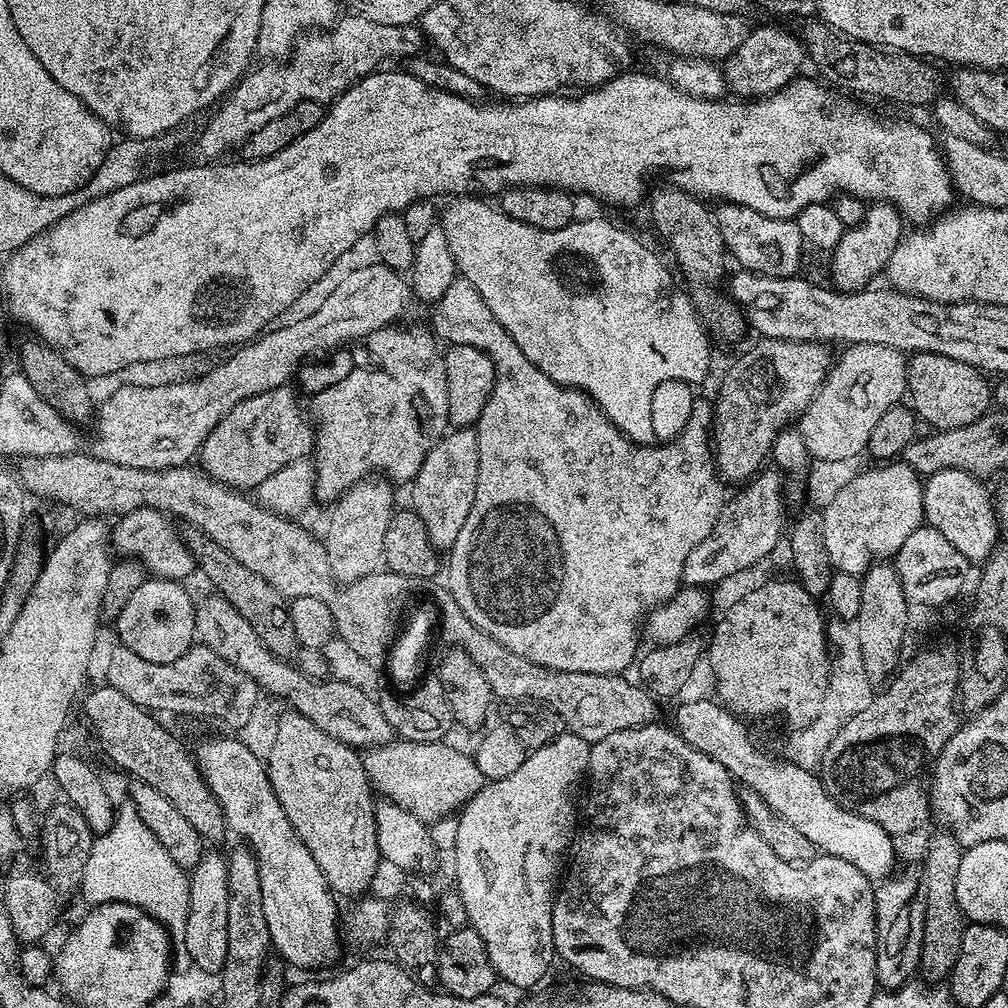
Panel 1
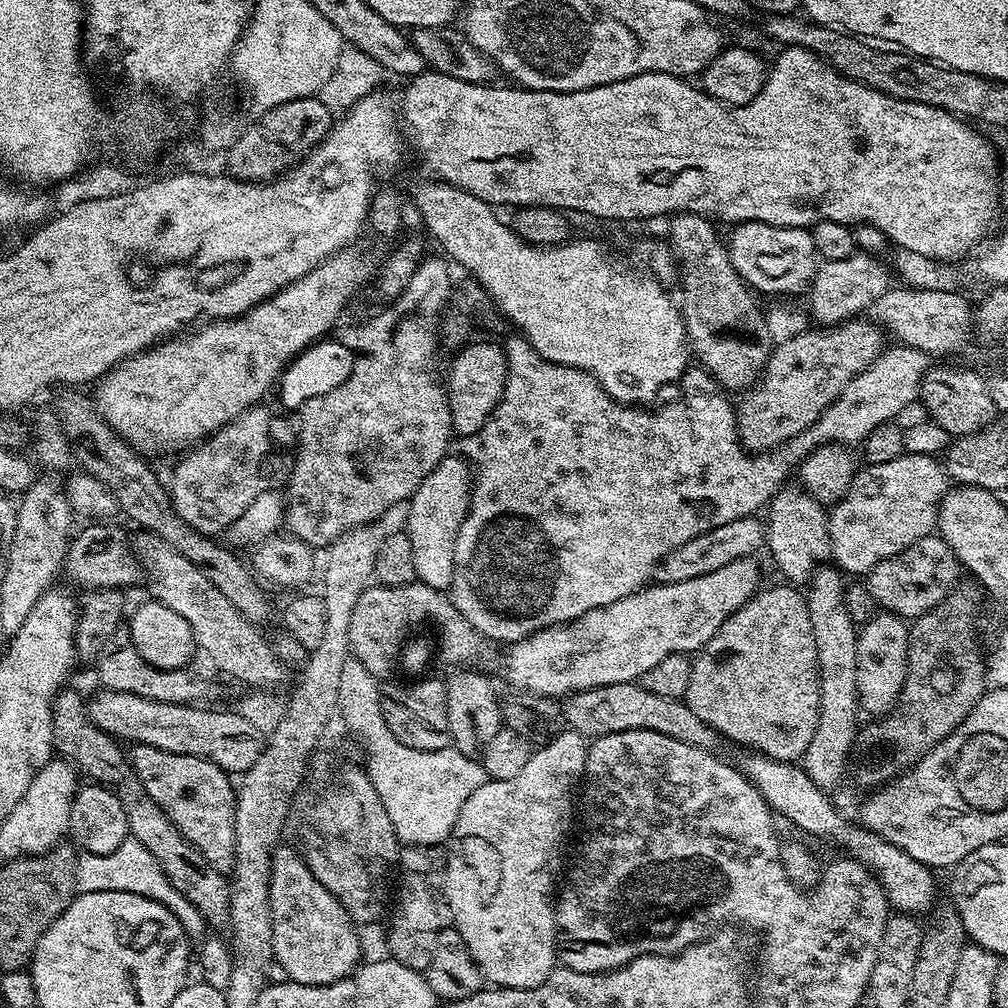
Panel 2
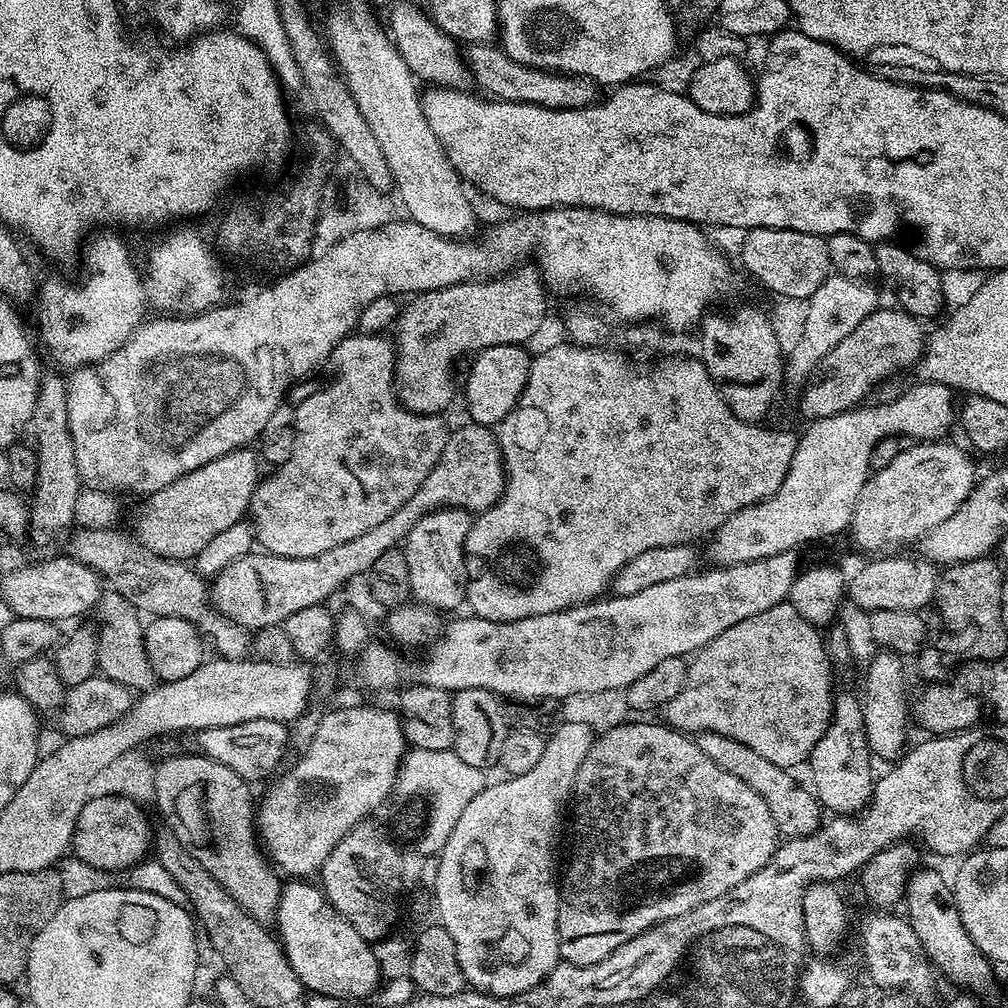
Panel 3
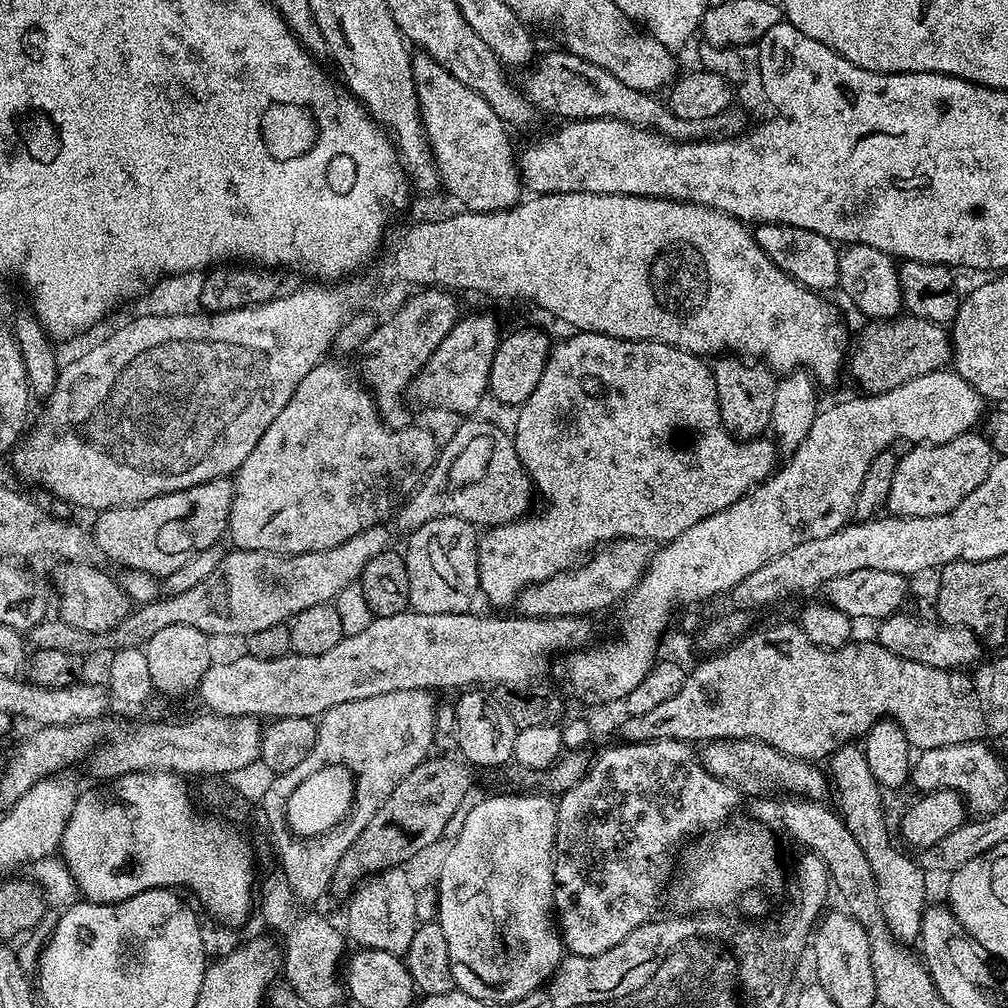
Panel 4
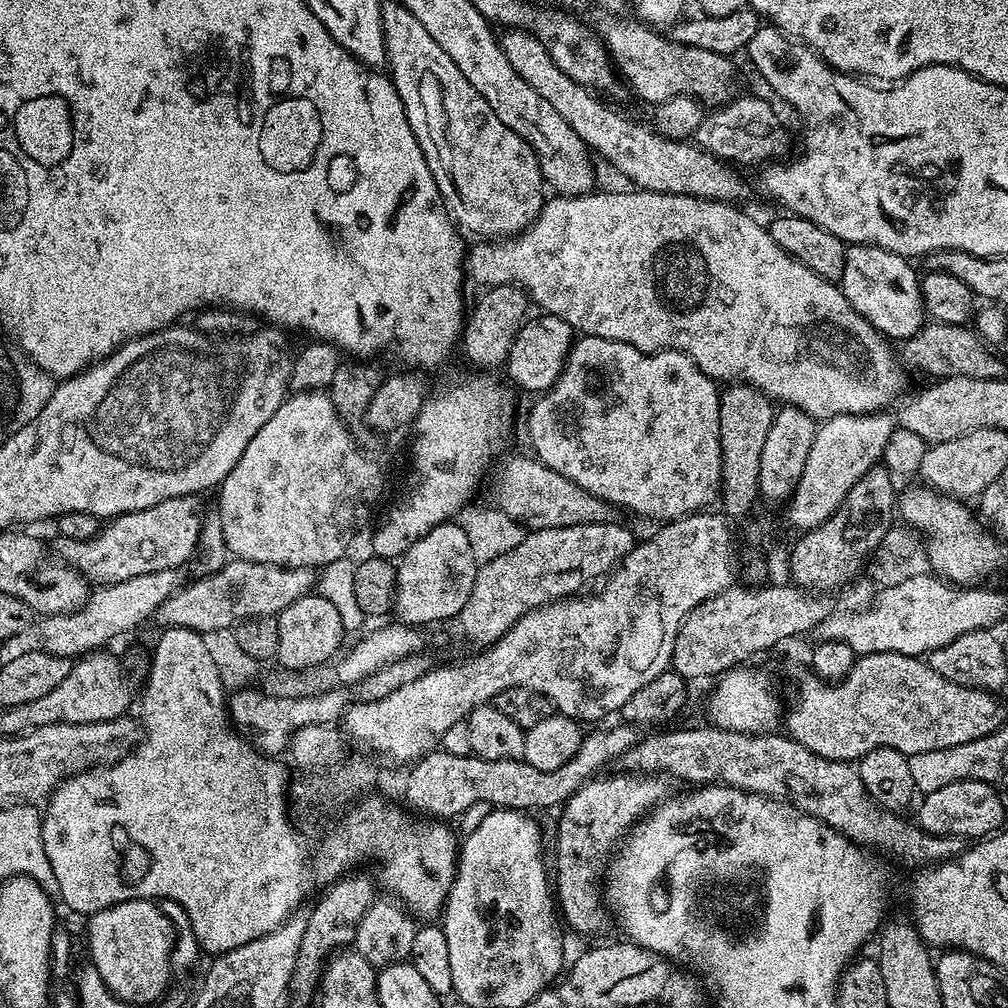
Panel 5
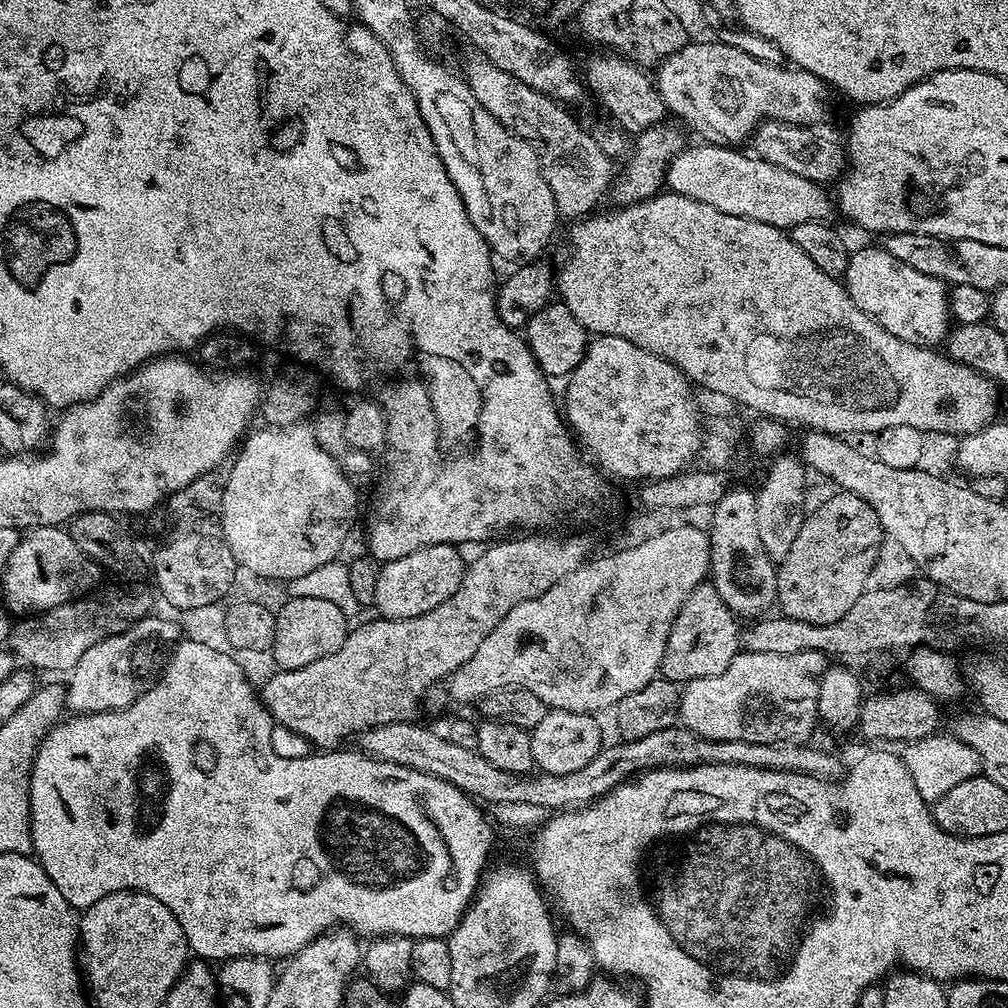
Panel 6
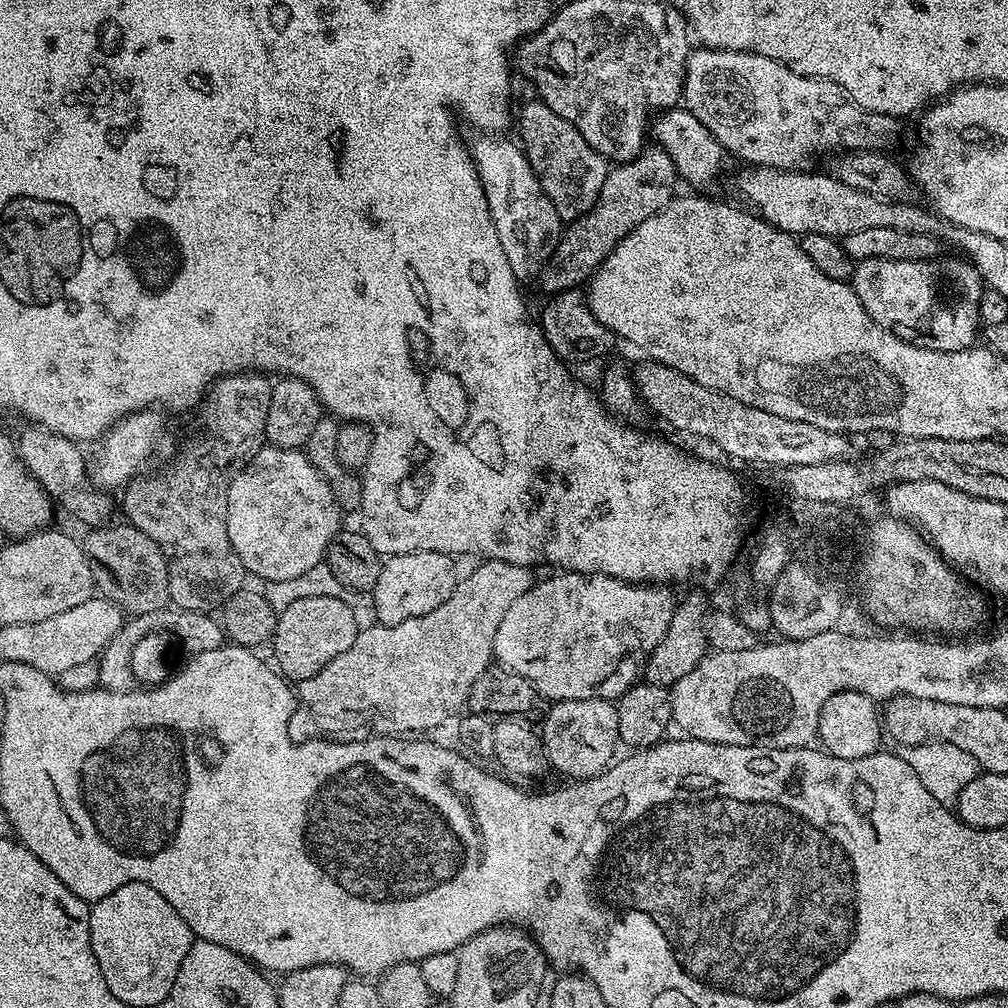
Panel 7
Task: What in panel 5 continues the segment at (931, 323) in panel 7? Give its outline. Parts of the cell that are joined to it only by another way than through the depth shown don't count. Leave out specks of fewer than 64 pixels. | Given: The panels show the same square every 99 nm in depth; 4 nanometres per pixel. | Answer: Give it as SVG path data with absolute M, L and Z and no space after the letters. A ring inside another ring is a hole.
M850 244L846 247L846 267L838 282L850 306L892 342L910 339L926 323L921 277L908 264L911 263L905 257L885 248Z

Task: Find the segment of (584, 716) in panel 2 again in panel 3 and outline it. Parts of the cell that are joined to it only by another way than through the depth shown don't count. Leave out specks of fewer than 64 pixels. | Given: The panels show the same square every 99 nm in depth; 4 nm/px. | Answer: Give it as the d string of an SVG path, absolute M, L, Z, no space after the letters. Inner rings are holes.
M702 732L695 737L695 741L698 750L702 750L702 754L706 754L706 758L714 758L714 762L718 762L718 766L722 766L722 770L734 774L734 778L740 779L741 782L746 782L746 786L750 786L750 790L754 790L754 794L758 794L758 798L762 798L762 802L766 802L766 806L770 810L770 818L774 818L776 831L781 837L811 836L820 827L824 818L820 801L811 789L805 785L804 789L792 777L795 775L789 769L774 766L774 762L766 762L766 758L762 758L762 754L750 750L750 746L746 746L734 738L726 738L726 734Z

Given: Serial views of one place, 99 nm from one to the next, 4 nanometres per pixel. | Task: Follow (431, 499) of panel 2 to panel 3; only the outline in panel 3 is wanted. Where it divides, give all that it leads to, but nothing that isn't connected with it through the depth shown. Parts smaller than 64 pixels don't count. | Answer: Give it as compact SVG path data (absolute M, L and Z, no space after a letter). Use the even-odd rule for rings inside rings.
M440 508L426 514L410 530L402 551L406 566L410 566L412 596L419 603L428 604L437 610L456 608L466 600L466 557L464 543L474 516L465 508Z

